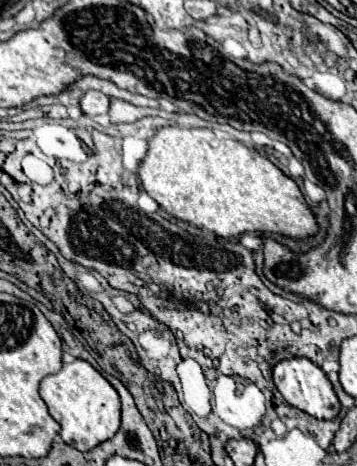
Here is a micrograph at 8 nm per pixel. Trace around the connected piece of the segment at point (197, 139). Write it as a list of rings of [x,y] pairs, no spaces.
[[[162,127],[148,139],[148,151],[138,165],[142,189],[158,201],[172,217],[208,229],[220,237],[238,237],[242,233],[280,233],[292,239],[304,239],[318,231],[316,219],[310,213],[298,185],[274,167],[256,149],[248,149],[230,137],[216,137],[210,129],[200,127]]]

